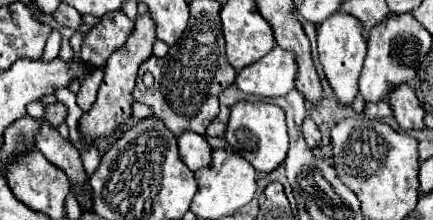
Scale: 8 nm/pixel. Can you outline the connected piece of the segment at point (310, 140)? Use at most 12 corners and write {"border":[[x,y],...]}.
{"border":[[311,118],[303,122],[303,136],[311,148],[321,146],[321,132]]}

